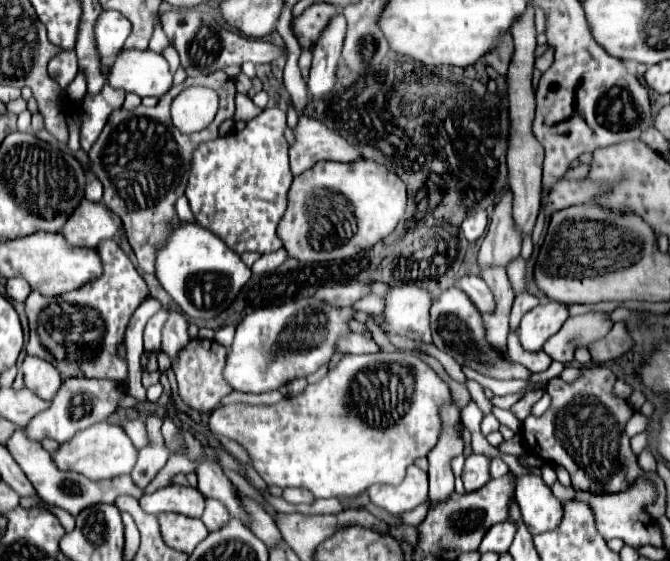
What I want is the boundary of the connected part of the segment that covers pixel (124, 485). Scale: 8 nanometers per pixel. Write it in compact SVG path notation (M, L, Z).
M16 430L12 434L12 438L8 440L8 450L14 456L14 460L18 462L18 466L24 470L28 480L32 482L32 486L36 488L38 496L44 502L70 512L72 516L78 516L78 512L82 512L82 508L88 508L92 504L102 504L102 502L104 504L112 504L122 494L128 494L128 496L134 496L134 498L142 496L142 490L136 488L136 484L132 482L130 476L118 476L118 478L112 478L112 480L94 482L94 480L88 480L86 476L82 476L78 472L62 472L62 470L58 470L54 466L52 458L50 458L50 452L46 452L40 442L28 440L26 434L22 434L20 430Z

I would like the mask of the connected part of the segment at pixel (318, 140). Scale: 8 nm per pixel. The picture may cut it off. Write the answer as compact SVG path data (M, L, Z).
M298 118L296 140L290 146L290 168L294 176L312 168L318 160L352 162L358 158L360 152L354 146L350 146L346 138L338 136L334 130L326 128L314 118Z

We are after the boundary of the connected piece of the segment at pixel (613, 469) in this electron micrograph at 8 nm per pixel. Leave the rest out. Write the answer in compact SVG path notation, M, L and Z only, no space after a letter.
M584 366L582 376L572 384L552 378L546 386L552 398L550 408L538 418L528 416L524 420L526 448L530 452L536 450L542 460L562 464L572 476L572 486L578 490L620 492L642 474L638 458L630 448L630 438L624 432L632 408L626 400L614 396L614 380L614 372L606 366Z

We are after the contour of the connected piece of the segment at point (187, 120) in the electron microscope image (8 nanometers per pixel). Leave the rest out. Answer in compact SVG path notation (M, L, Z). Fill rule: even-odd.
M204 86L182 90L172 102L172 122L182 134L194 134L206 128L218 110L218 94Z

